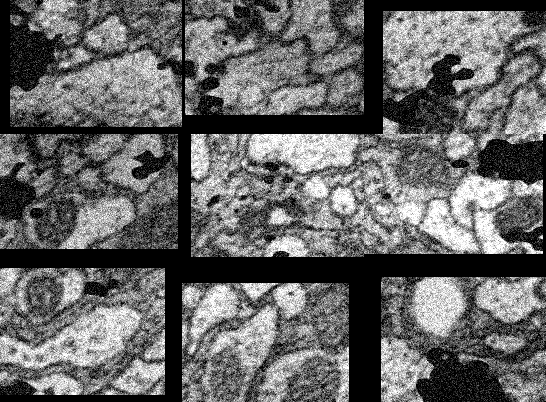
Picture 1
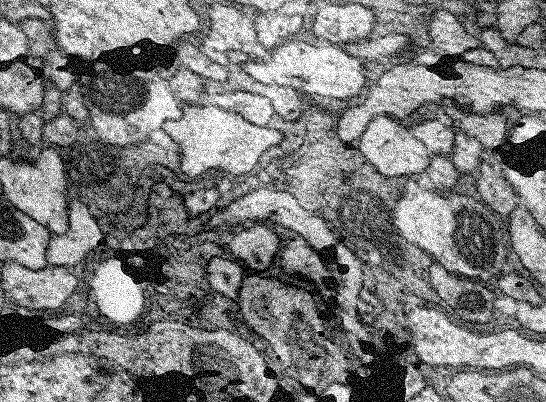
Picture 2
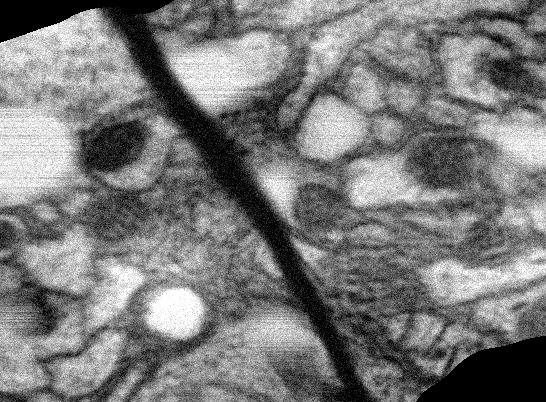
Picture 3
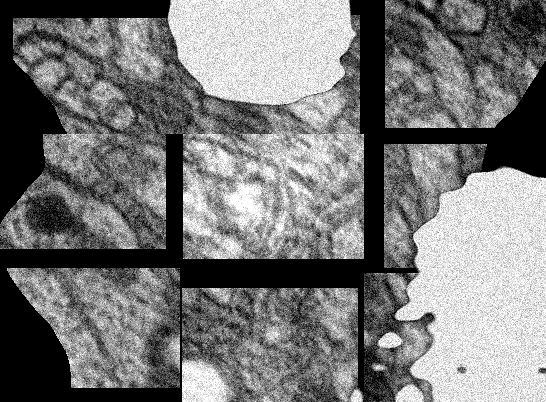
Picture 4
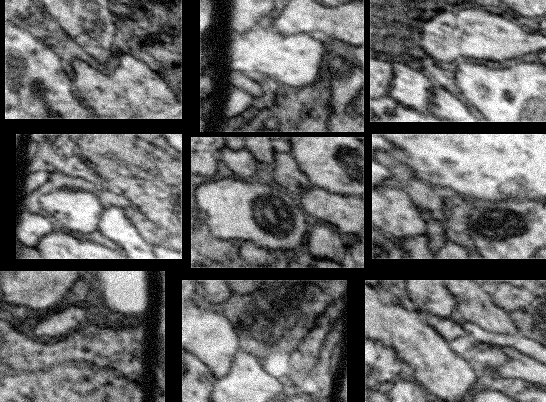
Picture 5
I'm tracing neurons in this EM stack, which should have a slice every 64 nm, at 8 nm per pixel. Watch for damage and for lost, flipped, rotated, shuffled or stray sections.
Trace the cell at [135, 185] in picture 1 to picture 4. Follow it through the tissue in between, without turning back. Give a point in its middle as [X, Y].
[313, 101]

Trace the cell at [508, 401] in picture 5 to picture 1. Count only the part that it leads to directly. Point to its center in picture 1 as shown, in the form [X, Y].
[2, 163]

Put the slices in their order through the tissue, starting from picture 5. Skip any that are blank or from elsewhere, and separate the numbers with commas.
5, 4, 3, 2, 1

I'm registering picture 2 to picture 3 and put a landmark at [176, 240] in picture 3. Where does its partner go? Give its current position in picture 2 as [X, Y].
[131, 208]

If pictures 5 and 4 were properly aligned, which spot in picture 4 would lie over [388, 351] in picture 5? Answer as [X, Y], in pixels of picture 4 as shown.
[417, 63]

